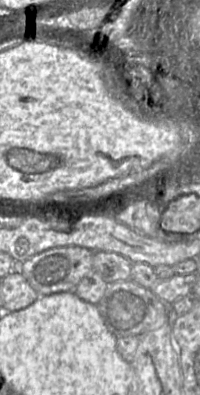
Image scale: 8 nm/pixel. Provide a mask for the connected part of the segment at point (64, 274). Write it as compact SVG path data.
M80 246L50 248L24 261L22 274L39 296L74 292L80 280L92 270L93 255L93 251Z

